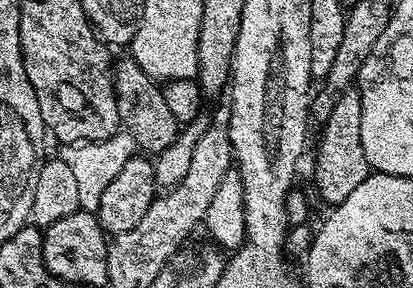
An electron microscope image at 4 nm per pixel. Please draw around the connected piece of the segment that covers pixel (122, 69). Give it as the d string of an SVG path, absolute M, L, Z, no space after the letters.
M131 57L117 58L114 63L114 82L116 85L116 104L121 128L126 129L126 134L133 144L141 147L141 152L157 153L173 145L181 131L181 124L176 122L170 105L166 105L161 84L151 79Z

